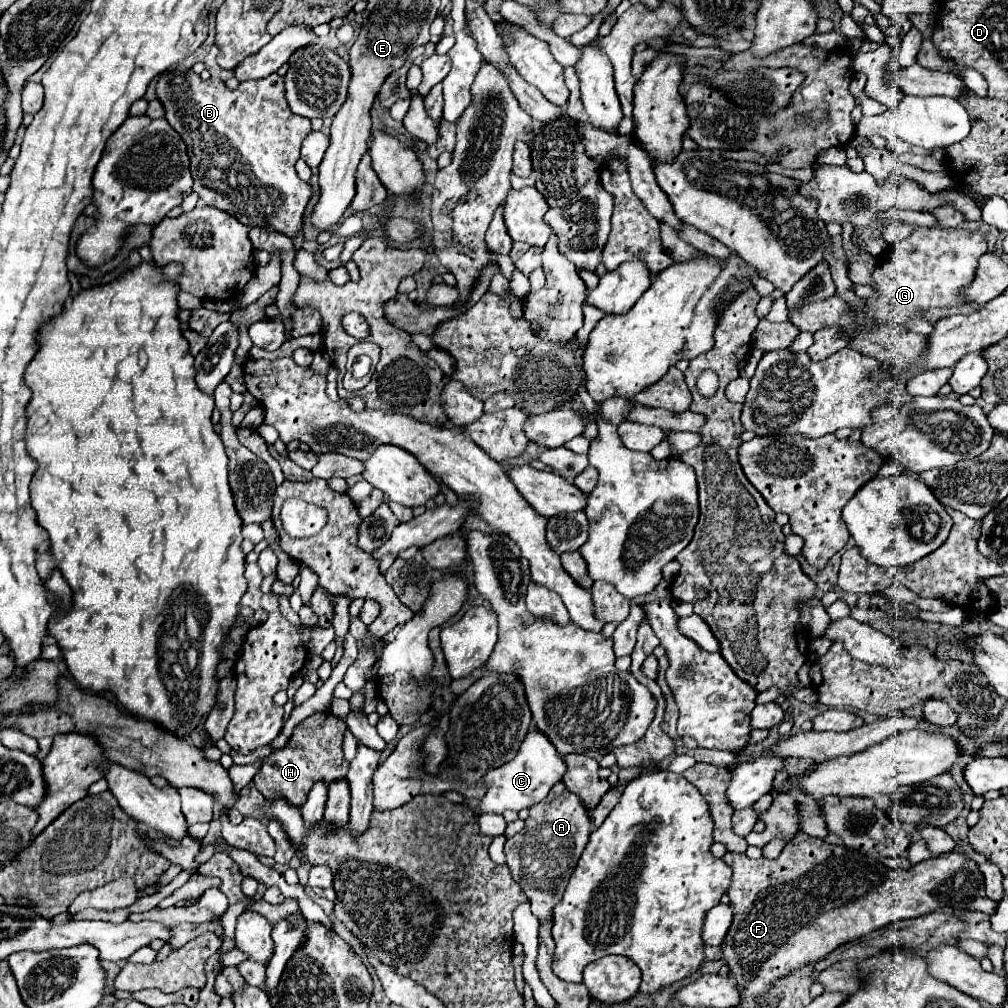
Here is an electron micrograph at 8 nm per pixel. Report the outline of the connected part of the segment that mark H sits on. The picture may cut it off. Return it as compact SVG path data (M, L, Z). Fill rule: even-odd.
M315 713L309 719L301 721L295 727L285 749L271 753L263 761L261 771L253 779L257 791L265 799L283 797L283 799L287 799L287 803L301 807L307 801L307 795L315 783L319 783L319 781L333 783L333 781L345 779L347 767L349 767L349 761L345 759L343 749L341 749L345 731L347 731L347 725L339 717L327 715L327 713Z

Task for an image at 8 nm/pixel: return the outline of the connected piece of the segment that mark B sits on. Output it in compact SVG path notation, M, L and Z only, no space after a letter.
M175 67L175 69L167 69L165 73L161 73L163 77L157 81L157 99L163 103L165 107L165 119L169 121L169 125L181 135L181 139L185 141L187 145L187 151L189 151L189 159L191 159L191 175L193 175L193 191L211 207L217 207L221 211L227 211L231 215L235 215L243 225L247 227L273 227L281 233L285 233L287 237L293 237L297 231L301 231L303 227L303 211L305 211L305 205L311 197L311 185L301 181L295 173L295 161L299 159L299 149L301 149L301 143L303 139L311 133L311 121L309 119L303 119L299 115L293 115L287 107L287 101L285 101L285 87L283 87L283 77L273 73L265 79L257 79L257 81L243 81L239 85L239 89L231 91L225 87L225 83L217 77L211 77L207 81L203 81L199 75L195 75L191 69L183 69L183 67Z

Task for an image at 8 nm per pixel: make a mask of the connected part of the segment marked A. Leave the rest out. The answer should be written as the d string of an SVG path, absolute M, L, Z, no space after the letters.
M557 783L549 791L547 799L533 805L529 811L531 813L525 821L523 831L507 839L505 855L513 879L523 887L531 903L533 915L545 921L553 917L553 907L559 903L567 881L575 871L575 865L589 841L593 825L585 807L579 803L579 797L575 797L565 787L565 783Z

